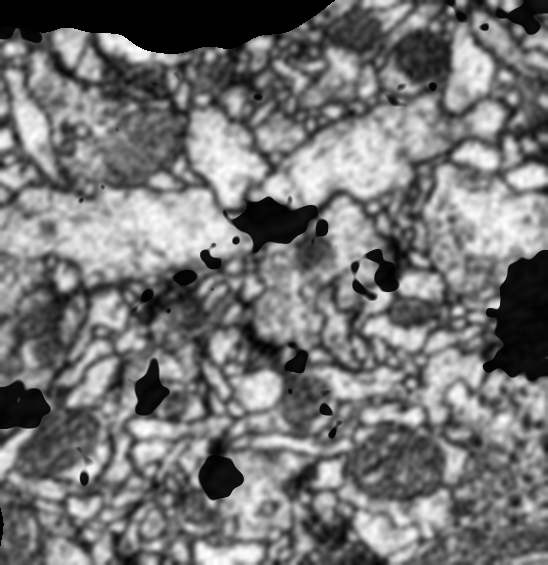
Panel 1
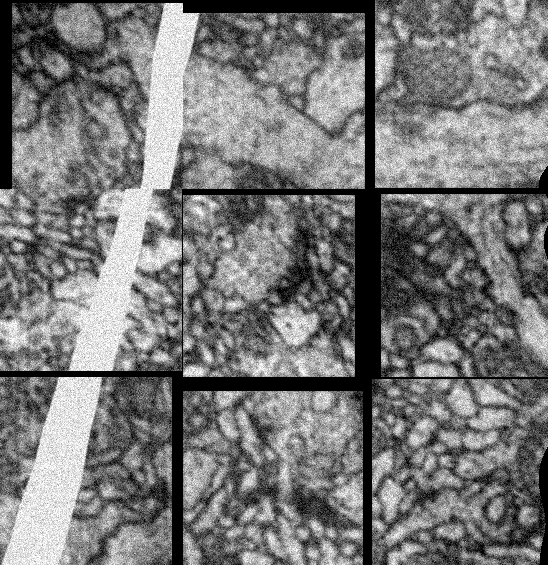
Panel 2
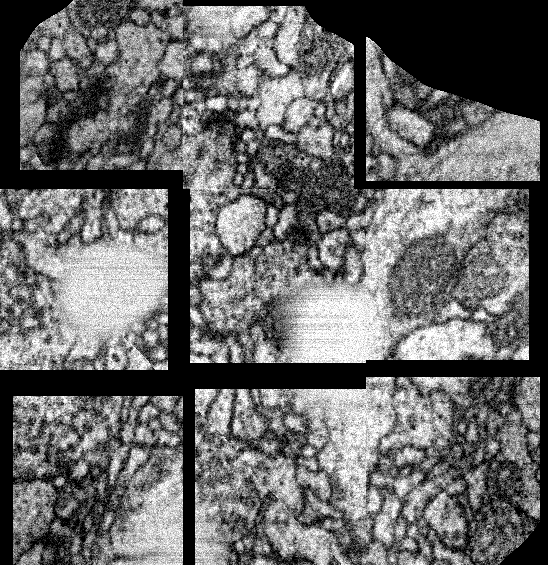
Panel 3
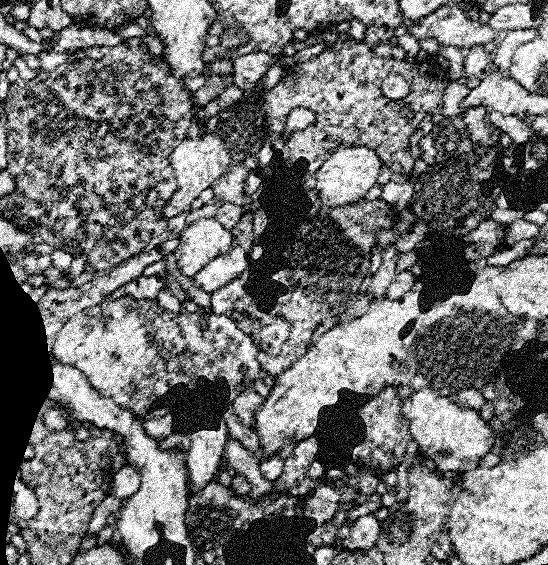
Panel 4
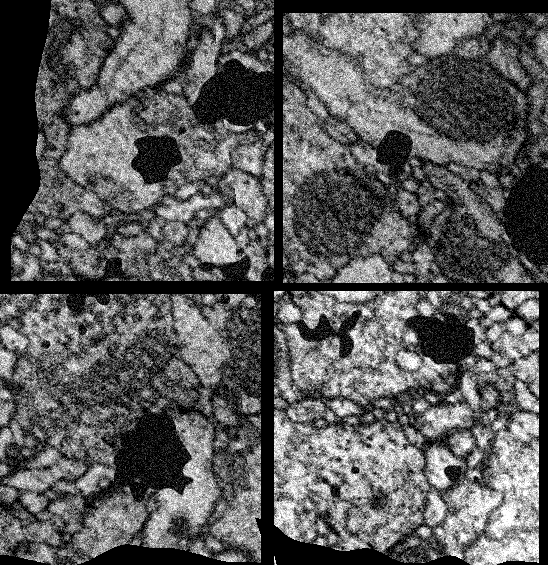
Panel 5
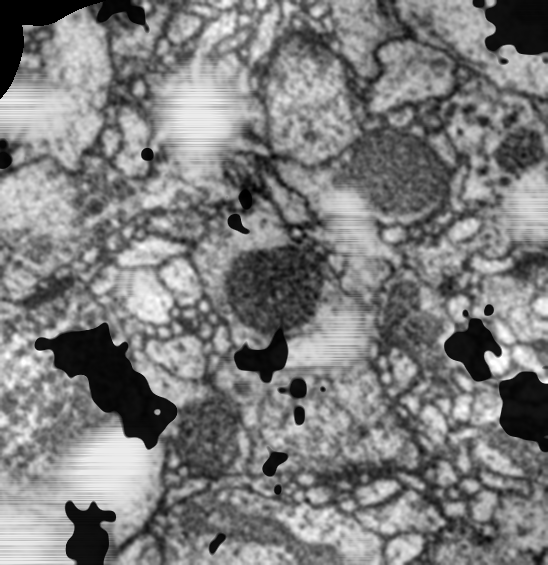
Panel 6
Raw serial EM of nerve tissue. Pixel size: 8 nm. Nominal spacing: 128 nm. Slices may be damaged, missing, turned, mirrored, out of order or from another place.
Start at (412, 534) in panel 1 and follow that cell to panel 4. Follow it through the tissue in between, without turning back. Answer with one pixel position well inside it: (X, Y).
(261, 1)

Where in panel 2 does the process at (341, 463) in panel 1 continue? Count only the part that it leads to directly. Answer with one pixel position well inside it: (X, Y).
(227, 426)

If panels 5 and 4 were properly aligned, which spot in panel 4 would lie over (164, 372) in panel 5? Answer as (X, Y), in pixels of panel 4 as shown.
(161, 136)

